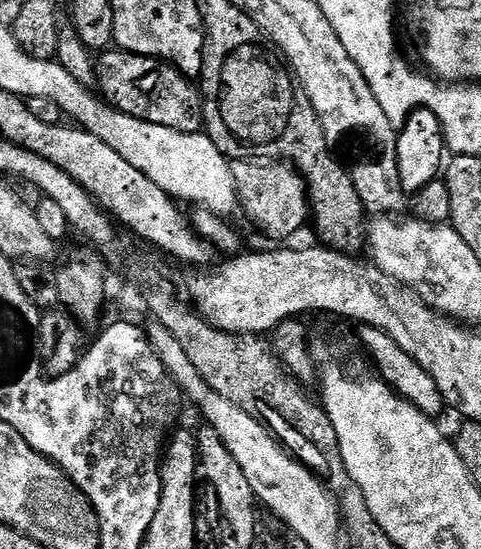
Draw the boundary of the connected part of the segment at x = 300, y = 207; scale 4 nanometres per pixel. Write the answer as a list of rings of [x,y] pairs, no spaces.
[[[235,162],[231,164],[231,174],[235,179],[235,189],[238,192],[238,207],[247,215],[251,224],[256,224],[271,240],[287,242],[290,236],[295,236],[303,228],[303,223],[309,220],[309,201],[307,188],[302,176],[294,168],[283,162]]]

